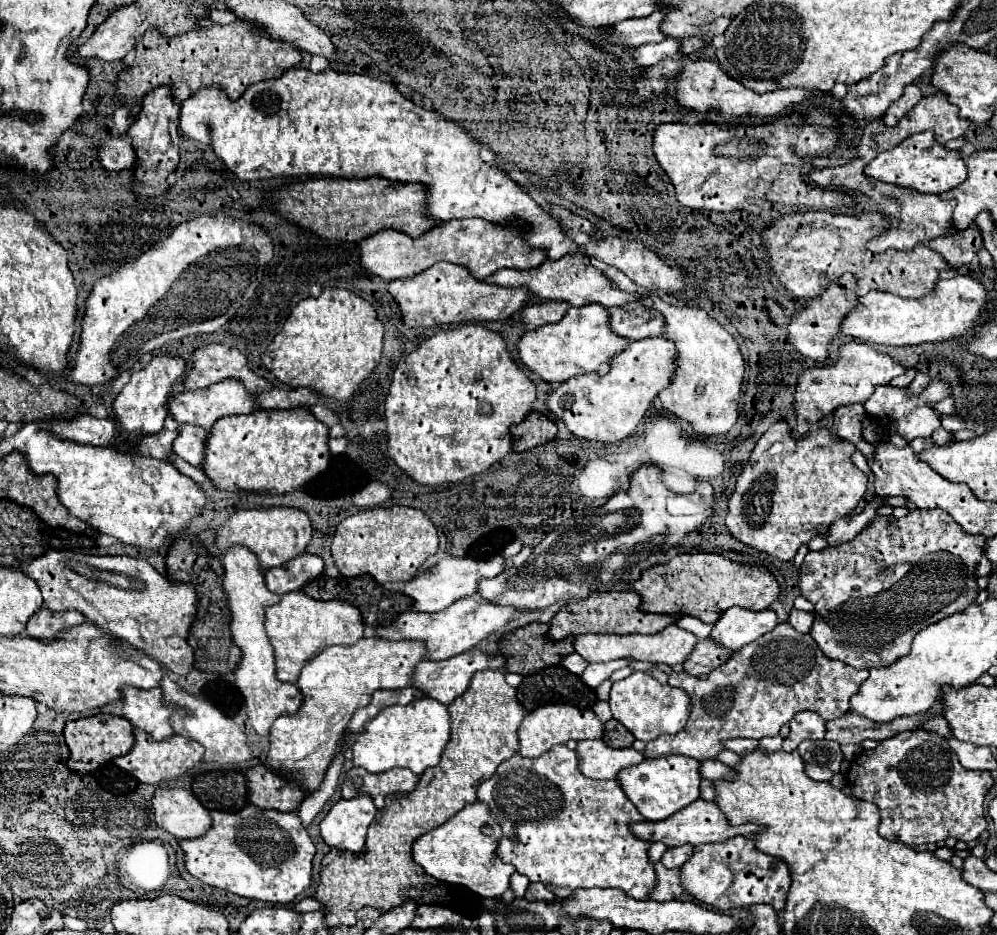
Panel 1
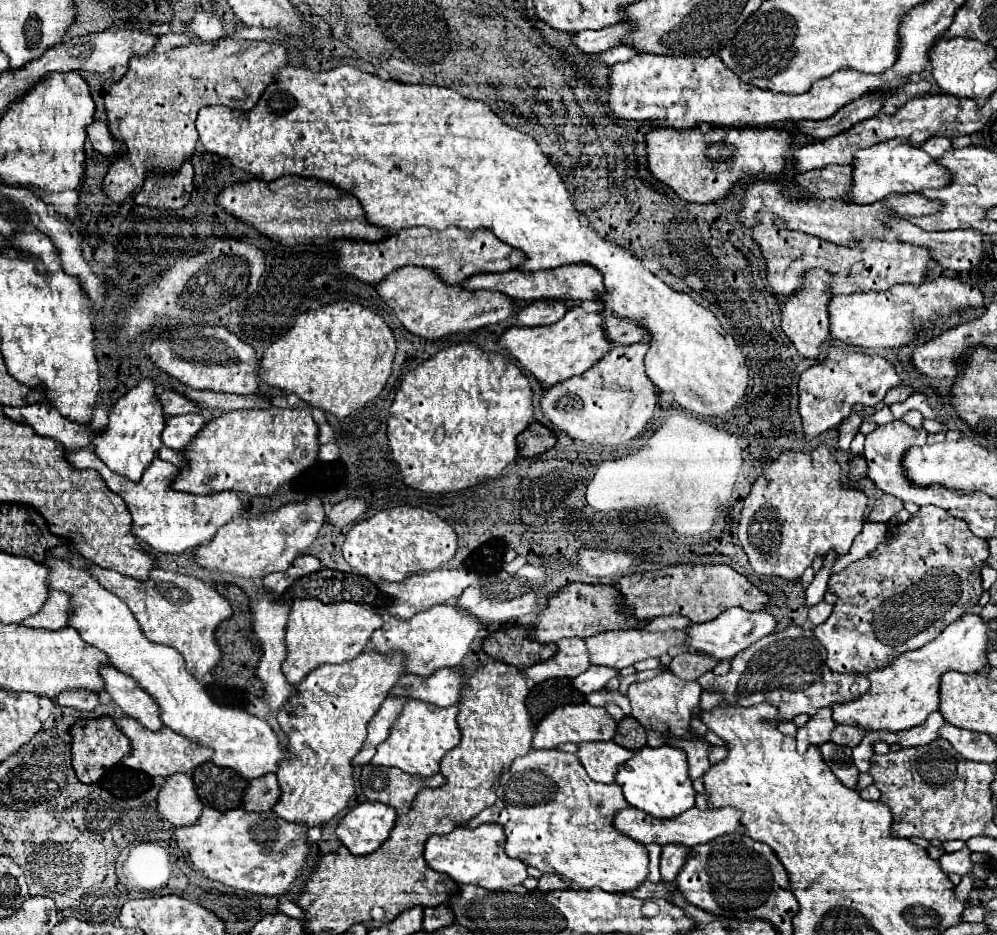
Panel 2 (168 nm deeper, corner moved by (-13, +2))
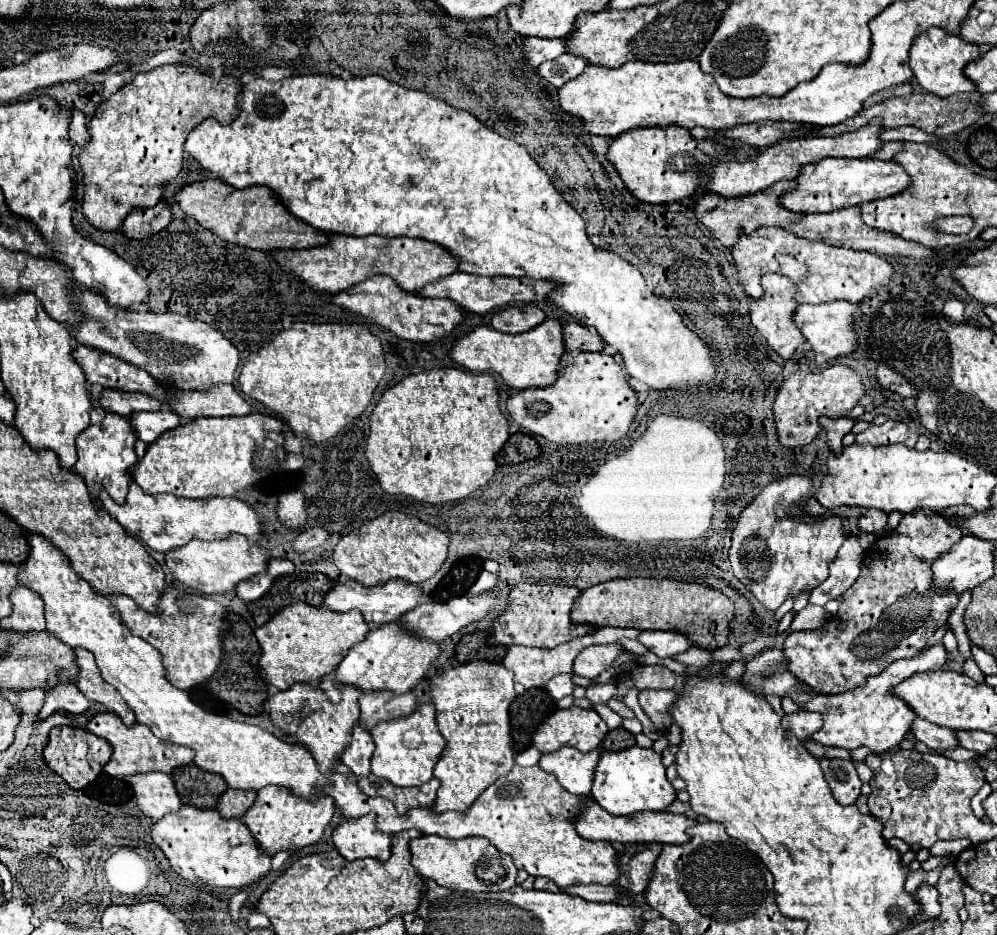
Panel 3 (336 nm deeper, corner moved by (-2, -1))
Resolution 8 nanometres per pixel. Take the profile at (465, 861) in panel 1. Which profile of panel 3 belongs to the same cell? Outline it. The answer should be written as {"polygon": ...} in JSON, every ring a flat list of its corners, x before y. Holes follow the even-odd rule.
{"polygon":[[423,835,409,843,411,865,425,879,433,879,439,885,455,891,507,891,515,885,517,867,511,857,497,851,485,837,445,839,439,835]]}

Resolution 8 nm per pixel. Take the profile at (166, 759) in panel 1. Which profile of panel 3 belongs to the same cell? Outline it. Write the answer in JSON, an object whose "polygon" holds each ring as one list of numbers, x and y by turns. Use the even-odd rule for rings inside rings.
{"polygon":[[101,711,89,721,89,731,93,731,97,737,103,737,107,743,113,747,111,761,105,765,105,773,111,777,127,779,133,777,135,773,151,773,151,771,163,771,163,773,173,773,177,767,185,767,193,761,193,749,175,745,175,743,165,743,157,739,147,725,131,725,127,727,115,713,111,711]]}

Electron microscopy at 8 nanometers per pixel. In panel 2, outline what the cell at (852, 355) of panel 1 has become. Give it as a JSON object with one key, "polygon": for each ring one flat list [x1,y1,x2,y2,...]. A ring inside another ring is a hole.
{"polygon":[[844,346,830,348,830,352,820,364,814,364,802,372,798,382,798,412,802,418,804,438,812,440,822,432,838,426,844,418,850,416,850,408,856,404,878,404,886,396,886,392,898,384,900,376,892,368,892,364,882,356,852,352]]}

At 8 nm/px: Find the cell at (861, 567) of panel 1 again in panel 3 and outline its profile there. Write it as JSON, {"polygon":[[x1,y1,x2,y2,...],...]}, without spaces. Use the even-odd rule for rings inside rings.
{"polygon":[[919,509,919,513,905,513,897,529,883,537,877,537,871,549,865,551,861,575,841,595,837,615,829,617,819,629,795,631,785,639,783,647,789,661,789,671,807,683,813,691,835,695,863,685,867,677,881,673,895,659,915,657,933,637,933,633,947,623,949,615,959,603,959,595,955,591,935,593,935,589,931,589,931,561,947,553,947,549,951,549,951,545,955,545,961,537,963,533,959,527,949,525,941,515,933,511]]}

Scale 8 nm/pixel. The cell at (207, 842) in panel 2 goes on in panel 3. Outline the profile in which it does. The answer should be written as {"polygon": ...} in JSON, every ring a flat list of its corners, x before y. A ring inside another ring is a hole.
{"polygon":[[183,805,177,813,171,813,157,821,151,827,151,837,157,843,157,847,165,853,169,859,173,871,177,871,183,879,191,883,203,883,203,885,213,885,213,887,233,887,233,889,243,889,259,879,263,879,271,871,271,855,263,853,259,843,253,839,251,831,241,819,223,819,219,811,213,809,197,809,193,805]]}

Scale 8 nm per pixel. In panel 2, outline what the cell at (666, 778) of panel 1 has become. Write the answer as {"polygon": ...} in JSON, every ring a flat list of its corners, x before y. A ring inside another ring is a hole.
{"polygon":[[644,746,634,752,630,762,624,762,616,772,616,784,622,788,626,802,656,818,674,818,694,806,694,788,688,776,686,752,674,746]]}

